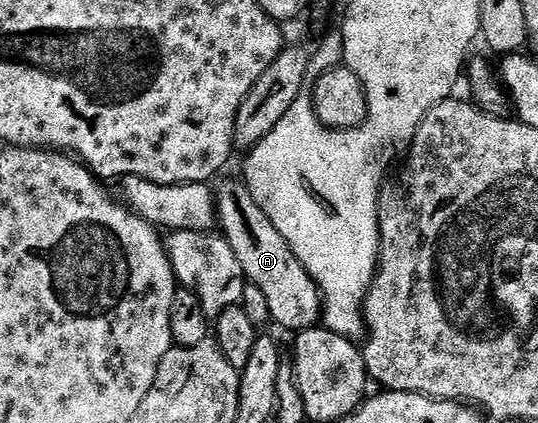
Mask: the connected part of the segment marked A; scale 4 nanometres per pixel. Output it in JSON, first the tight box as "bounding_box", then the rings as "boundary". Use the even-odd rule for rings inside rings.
{"bounding_box":[217,183,325,333],"boundary":[[[239,183],[239,185],[231,186],[223,198],[218,198],[217,219],[218,222],[221,221],[223,227],[221,231],[224,238],[241,262],[243,275],[246,276],[250,284],[259,287],[267,297],[272,322],[275,325],[283,326],[287,331],[293,331],[292,333],[300,333],[314,328],[320,322],[325,311],[325,302],[320,289],[313,281],[313,277],[309,277],[305,265],[301,265],[301,261],[297,261],[293,249],[289,249],[284,237],[274,228],[273,221],[265,216],[265,211],[257,205],[251,191],[244,184]]]}

